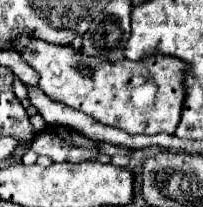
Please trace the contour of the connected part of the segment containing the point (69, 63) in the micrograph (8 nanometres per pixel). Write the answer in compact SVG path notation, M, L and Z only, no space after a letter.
M19 40L17 50L39 74L39 88L55 102L63 102L75 110L93 116L97 122L125 130L127 134L173 134L181 120L185 98L187 64L171 56L149 56L147 60L107 64L75 54L71 46L59 48L41 40Z

